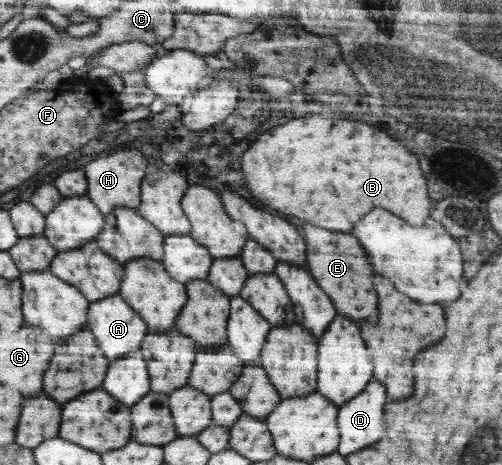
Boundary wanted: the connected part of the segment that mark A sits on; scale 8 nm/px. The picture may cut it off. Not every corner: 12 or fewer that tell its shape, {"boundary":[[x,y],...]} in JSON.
{"boundary":[[119,294],[90,302],[88,323],[110,362],[141,350],[146,322]]}

